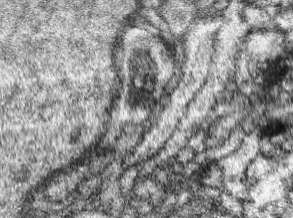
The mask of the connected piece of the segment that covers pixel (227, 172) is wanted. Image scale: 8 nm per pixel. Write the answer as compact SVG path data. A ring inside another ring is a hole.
M265 122L257 123L243 138L243 145L233 153L215 161L223 172L221 189L239 201L245 201L248 194L246 171L259 155Z

